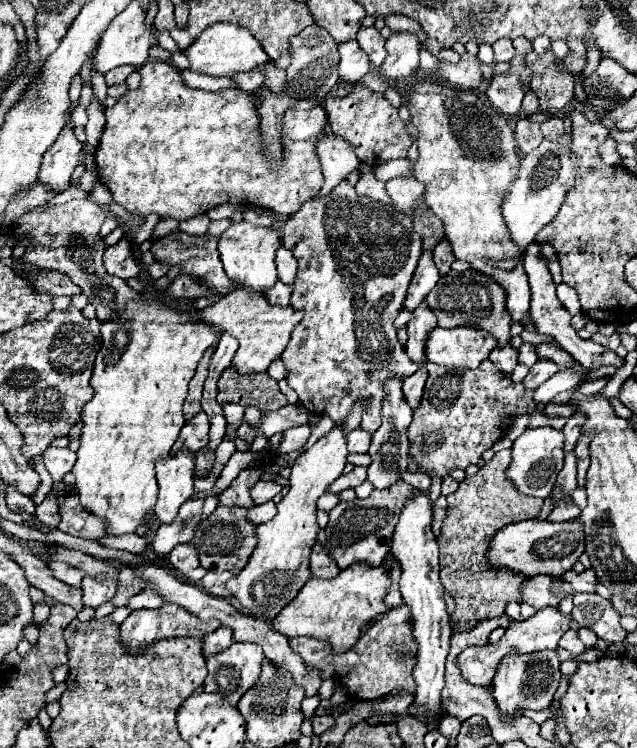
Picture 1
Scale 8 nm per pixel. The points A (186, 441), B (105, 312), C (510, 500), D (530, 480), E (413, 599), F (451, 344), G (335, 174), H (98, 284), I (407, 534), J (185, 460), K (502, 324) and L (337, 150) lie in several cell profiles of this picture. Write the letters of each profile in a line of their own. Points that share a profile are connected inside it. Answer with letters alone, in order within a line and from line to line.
A
B H
C
D
E I
F
G L
J
K

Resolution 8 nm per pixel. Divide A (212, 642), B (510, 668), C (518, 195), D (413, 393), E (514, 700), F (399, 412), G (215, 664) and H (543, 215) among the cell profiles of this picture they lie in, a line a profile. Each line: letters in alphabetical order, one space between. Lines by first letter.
A
B E
C H
D
F
G

